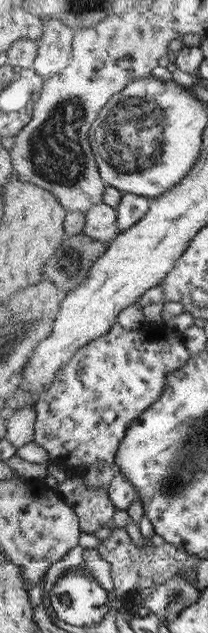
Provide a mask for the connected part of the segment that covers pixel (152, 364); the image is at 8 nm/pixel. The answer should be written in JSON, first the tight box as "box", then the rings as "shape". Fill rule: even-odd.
{"box":[35,324,192,472],"shape":[[[145,324],[134,331],[115,325],[110,333],[82,347],[71,364],[67,364],[58,375],[58,381],[40,396],[35,405],[38,409],[36,442],[48,451],[50,457],[67,461],[80,472],[100,461],[108,461],[118,469],[116,455],[131,424],[162,399],[168,386],[168,374],[181,370],[191,357],[192,353],[184,344],[183,333],[173,327]],[[109,411],[116,413],[112,423],[105,421]]]}

